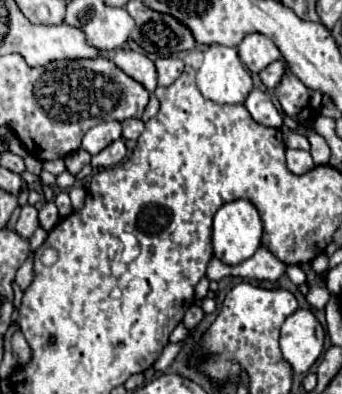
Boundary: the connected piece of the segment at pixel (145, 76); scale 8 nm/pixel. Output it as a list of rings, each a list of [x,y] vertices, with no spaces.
[[[120,48],[114,52],[112,62],[122,72],[126,72],[130,78],[140,82],[148,92],[154,92],[154,88],[156,88],[156,66],[148,56],[138,54],[130,48]]]

